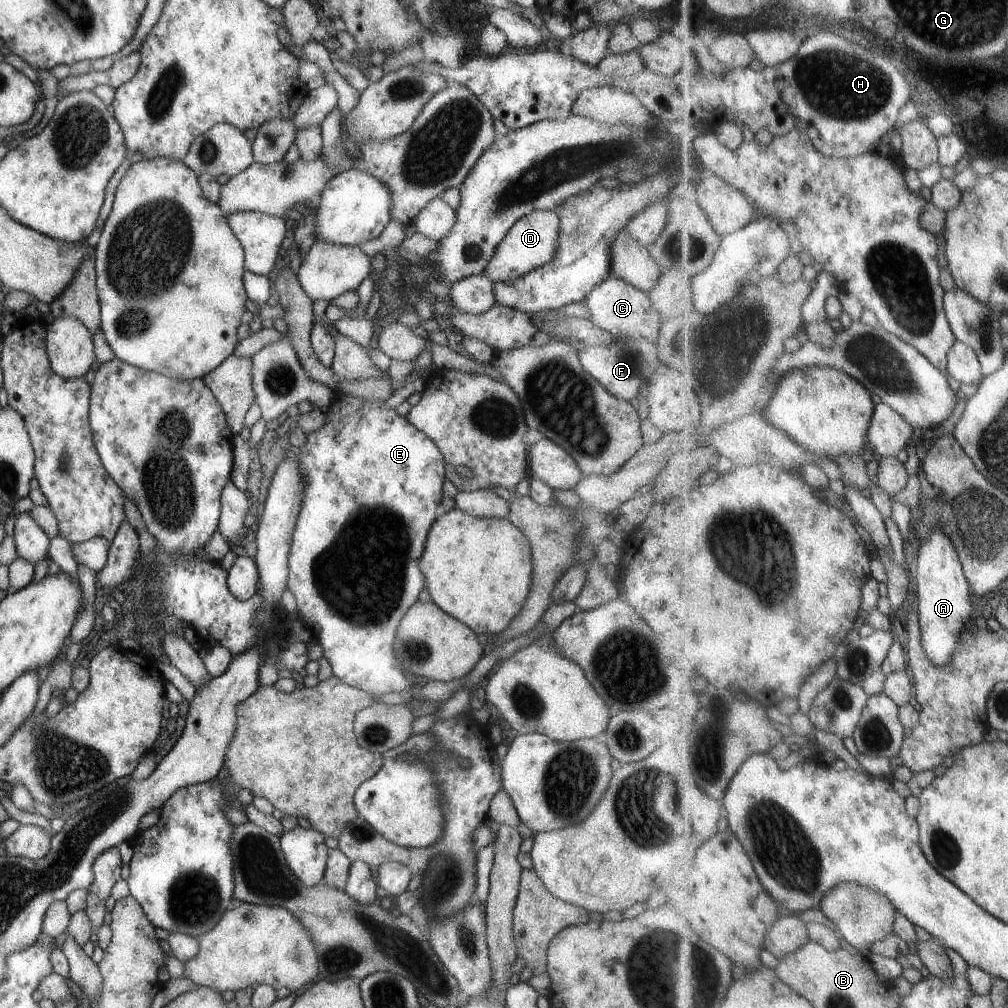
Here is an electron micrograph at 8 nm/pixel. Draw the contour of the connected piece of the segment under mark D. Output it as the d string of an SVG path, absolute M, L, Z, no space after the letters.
M533 210L521 216L510 228L507 234L495 246L493 256L487 260L483 270L491 282L507 282L515 280L543 264L547 264L557 248L557 230L559 230L559 216L554 211Z

